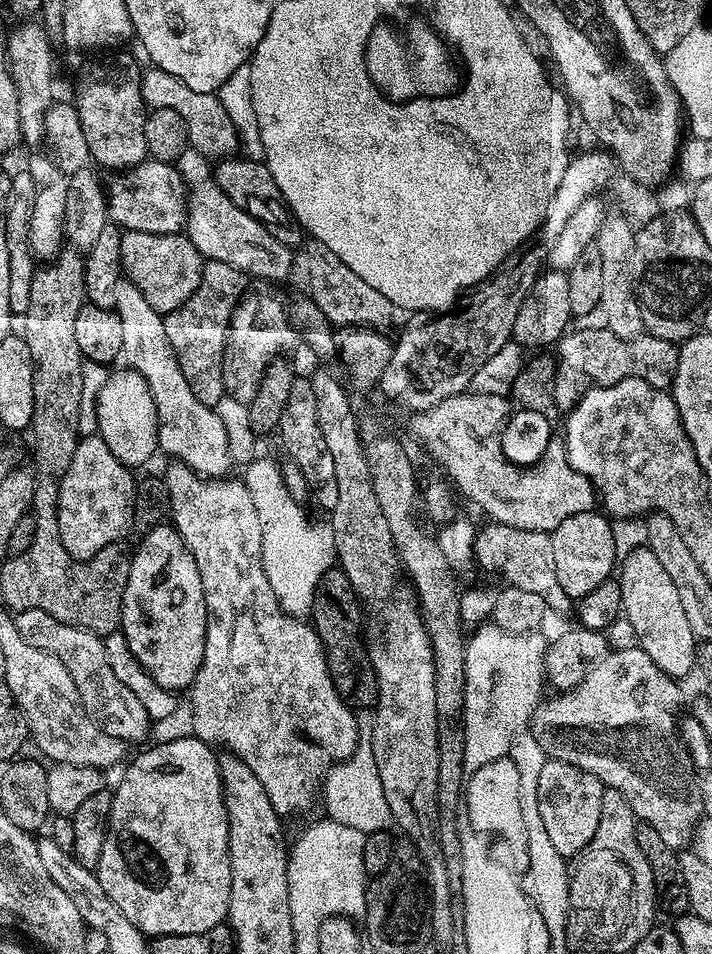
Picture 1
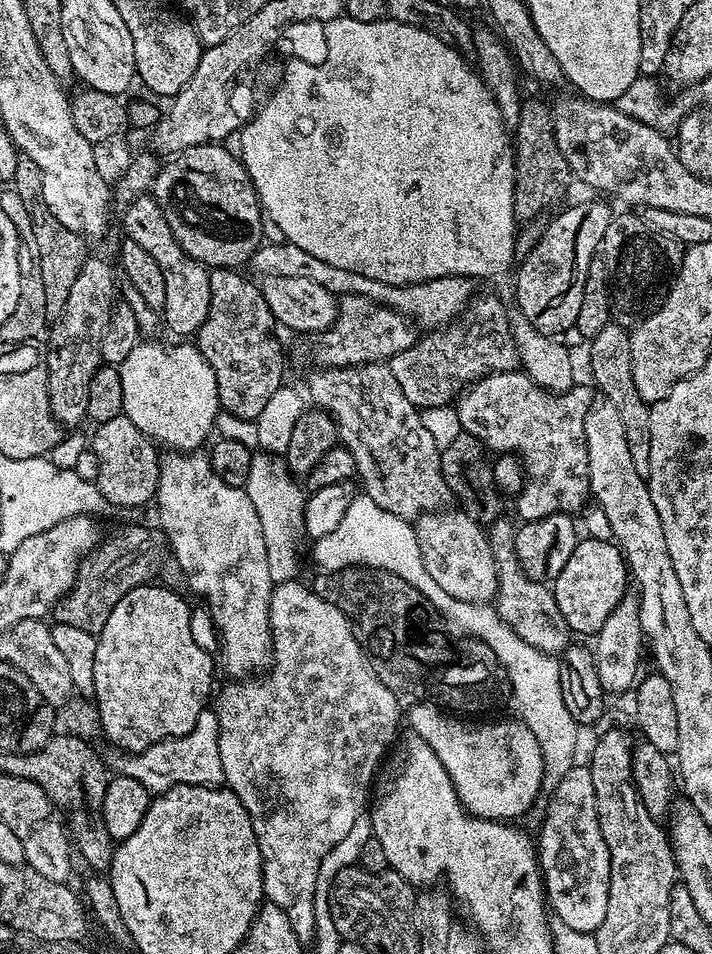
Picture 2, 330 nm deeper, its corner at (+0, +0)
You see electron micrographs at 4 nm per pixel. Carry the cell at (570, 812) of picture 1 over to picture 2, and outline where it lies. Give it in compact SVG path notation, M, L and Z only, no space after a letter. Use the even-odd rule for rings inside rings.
M573 766L558 786L551 789L550 795L540 840L538 836L538 859L546 900L563 927L595 934L602 926L602 918L606 918L606 902L610 898L610 850L598 822L591 767Z

